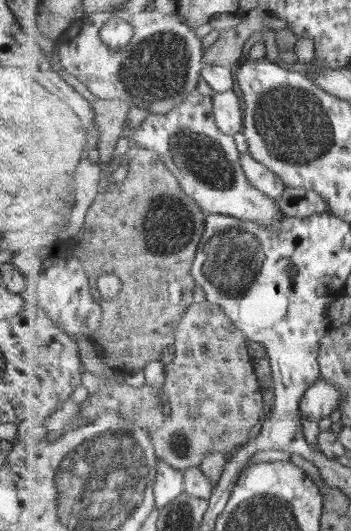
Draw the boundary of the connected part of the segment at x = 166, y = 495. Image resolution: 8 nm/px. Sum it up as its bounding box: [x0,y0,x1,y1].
[156,460,186,509]

